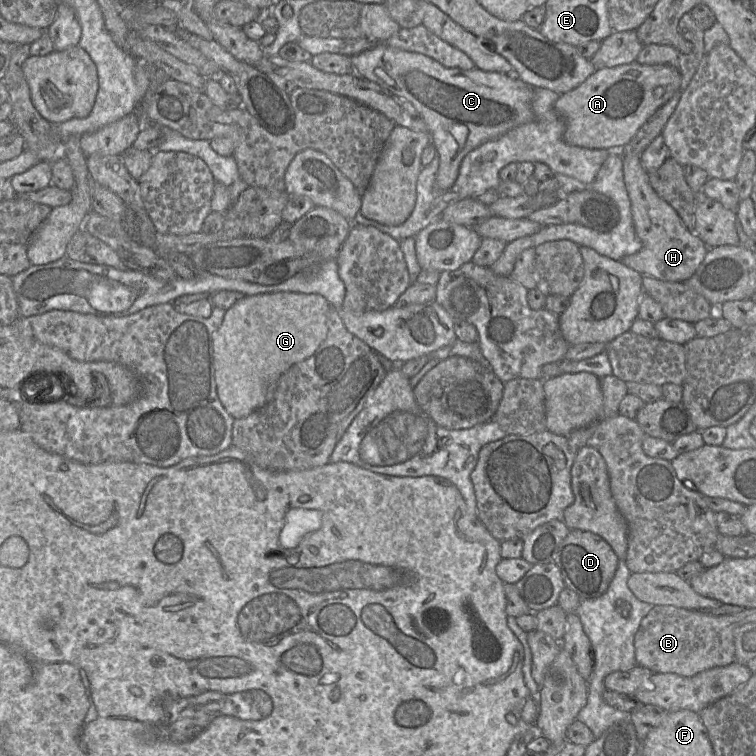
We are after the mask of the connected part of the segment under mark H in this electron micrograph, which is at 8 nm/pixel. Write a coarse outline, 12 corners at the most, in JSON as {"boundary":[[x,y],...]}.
{"boundary":[[639,155],[622,165],[642,248],[620,262],[689,279],[707,254],[654,191]]}

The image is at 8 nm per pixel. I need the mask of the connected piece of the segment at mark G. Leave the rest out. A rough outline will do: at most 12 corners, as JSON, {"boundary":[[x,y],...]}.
{"boundary":[[319,294],[245,296],[213,333],[217,395],[240,419],[327,337]]}

